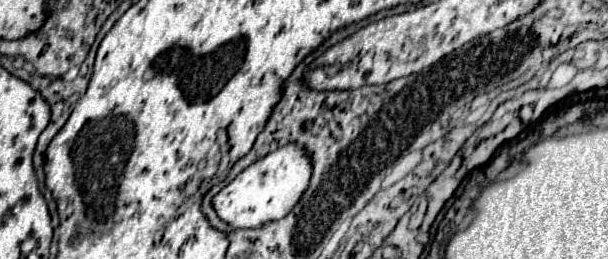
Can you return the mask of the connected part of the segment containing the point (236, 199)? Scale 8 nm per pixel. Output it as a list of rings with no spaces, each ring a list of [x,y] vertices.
[[[287,144],[267,156],[259,158],[235,176],[219,194],[213,196],[211,206],[217,216],[233,228],[259,228],[271,220],[287,216],[287,212],[299,202],[299,196],[307,190],[311,180],[311,162],[303,156],[303,148],[297,144]]]

